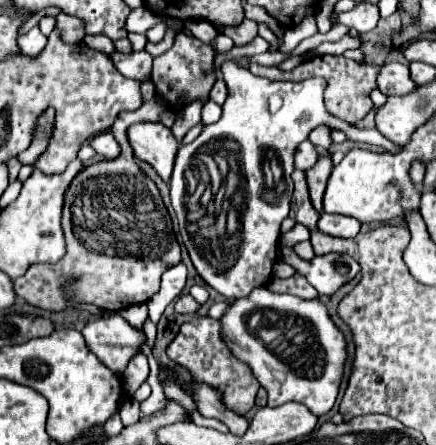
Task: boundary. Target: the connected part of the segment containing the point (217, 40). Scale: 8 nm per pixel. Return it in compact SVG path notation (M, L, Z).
M217 34L217 36L213 38L213 42L211 42L211 48L215 50L215 54L229 52L233 46L235 46L235 44L233 44L233 40L231 40L231 38L227 38L227 36L223 36L223 34Z

